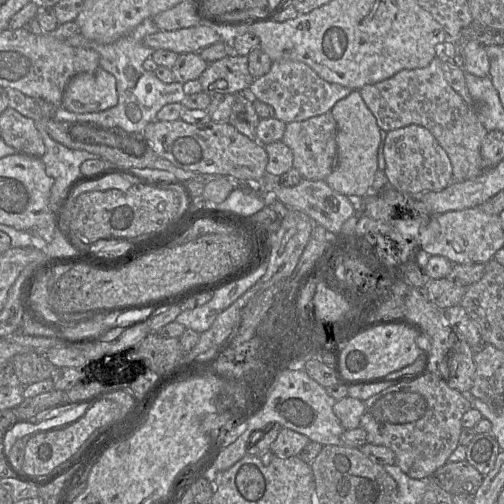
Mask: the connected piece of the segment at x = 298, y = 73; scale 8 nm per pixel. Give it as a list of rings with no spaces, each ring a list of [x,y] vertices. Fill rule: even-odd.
[[[292,60],[274,61],[270,71],[254,79],[250,89],[258,100],[271,105],[274,108],[275,117],[286,124],[304,121],[329,112],[336,102],[353,91],[349,87],[322,79],[307,64]]]

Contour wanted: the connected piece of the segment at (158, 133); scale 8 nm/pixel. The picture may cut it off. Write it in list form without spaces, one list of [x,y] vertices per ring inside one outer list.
[[[154,120],[144,129],[154,152],[176,167],[202,176],[233,177],[240,183],[257,183],[266,172],[268,155],[263,144],[240,133],[229,122],[187,123]]]

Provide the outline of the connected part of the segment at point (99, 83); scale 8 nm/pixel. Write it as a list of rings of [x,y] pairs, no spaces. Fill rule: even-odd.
[[[99,67],[69,80],[61,106],[73,113],[96,113],[114,107],[117,102],[115,77]]]

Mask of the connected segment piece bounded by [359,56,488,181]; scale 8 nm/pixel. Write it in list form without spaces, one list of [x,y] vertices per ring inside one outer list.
[[[436,56],[424,68],[401,70],[388,79],[363,86],[359,92],[375,116],[380,129],[389,132],[413,124],[425,127],[448,154],[454,181],[470,180],[486,170],[481,147],[488,131],[478,119],[475,109],[468,105],[446,81],[441,65],[442,60]]]

